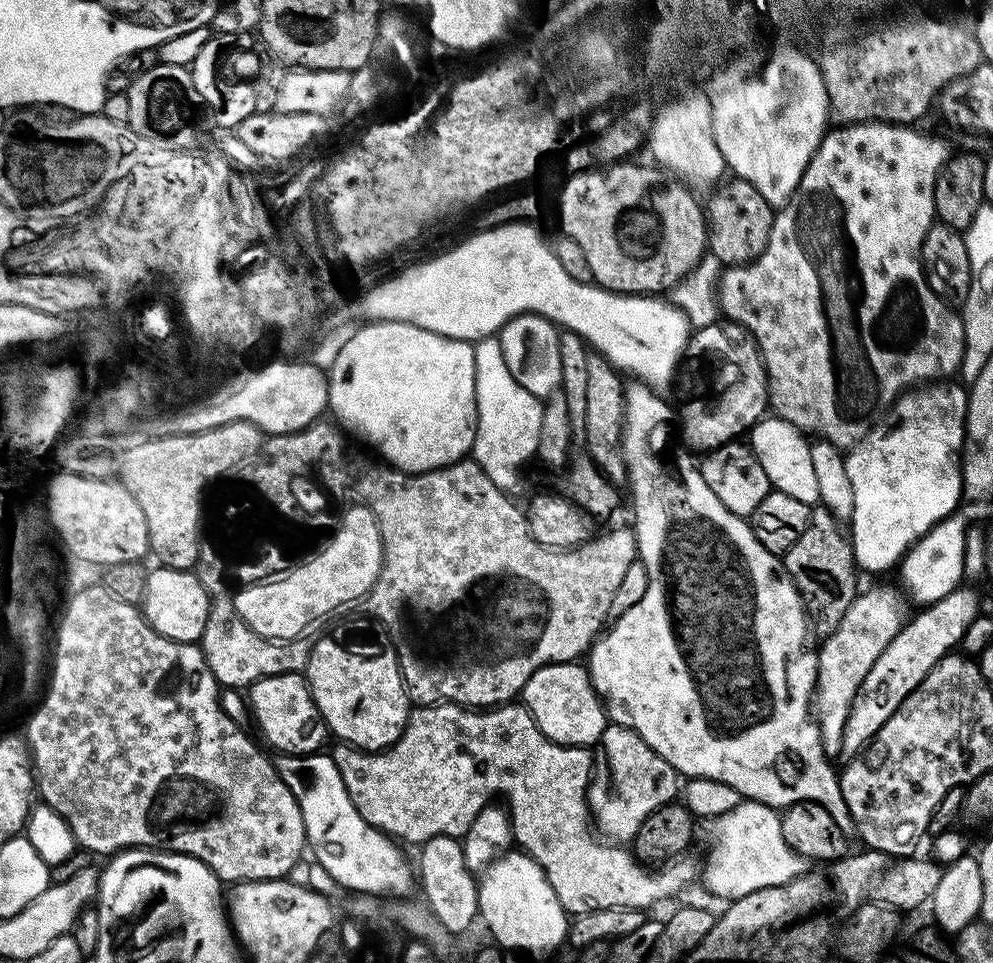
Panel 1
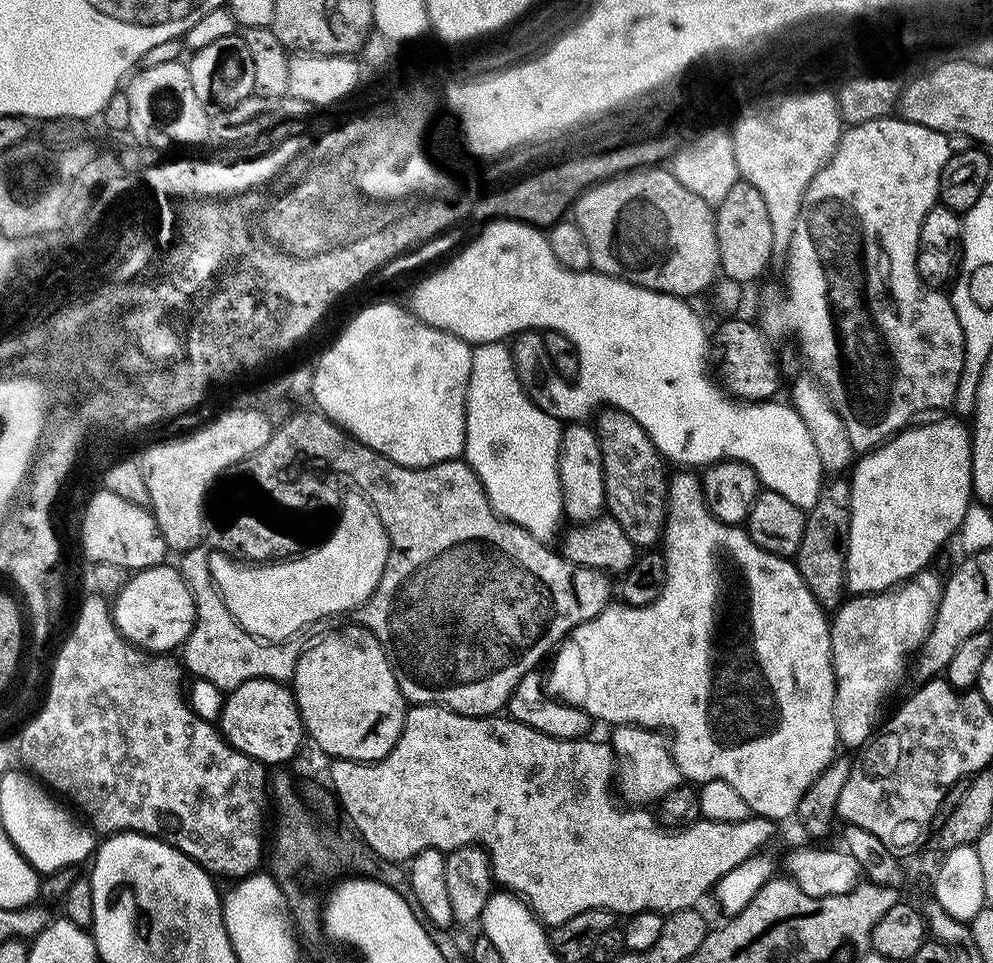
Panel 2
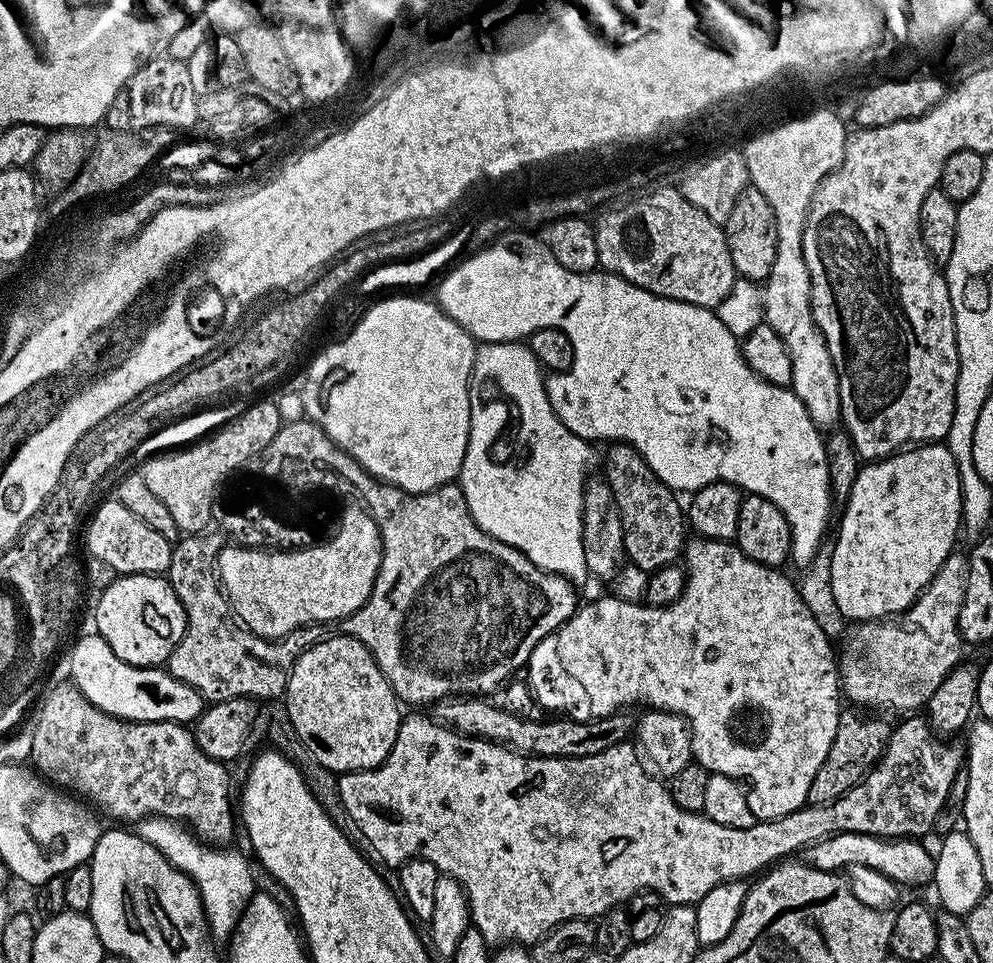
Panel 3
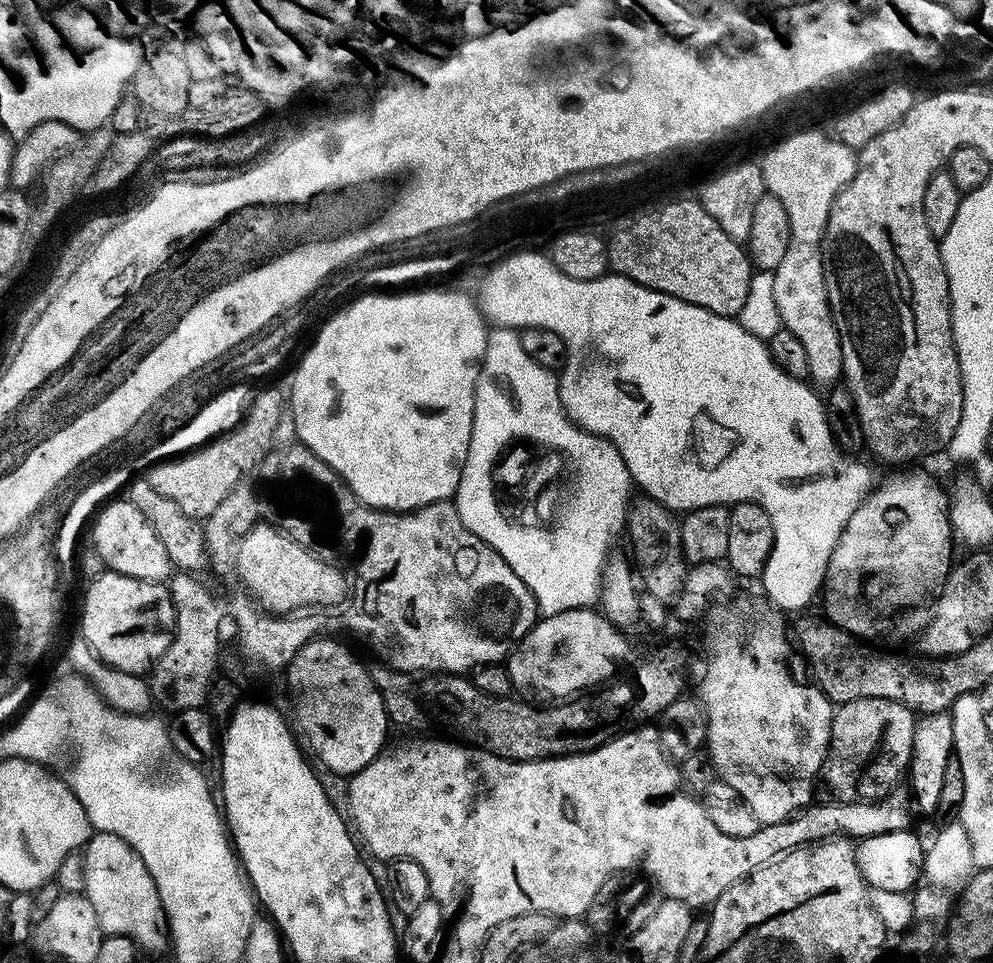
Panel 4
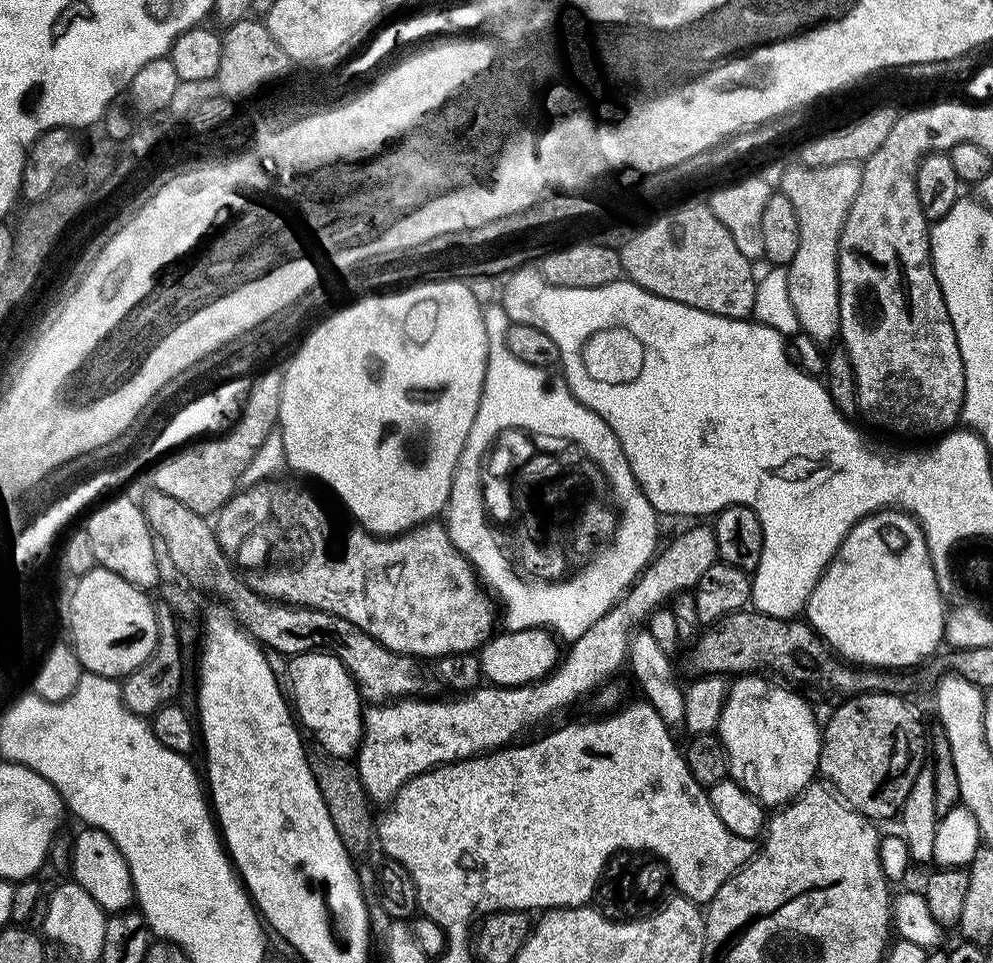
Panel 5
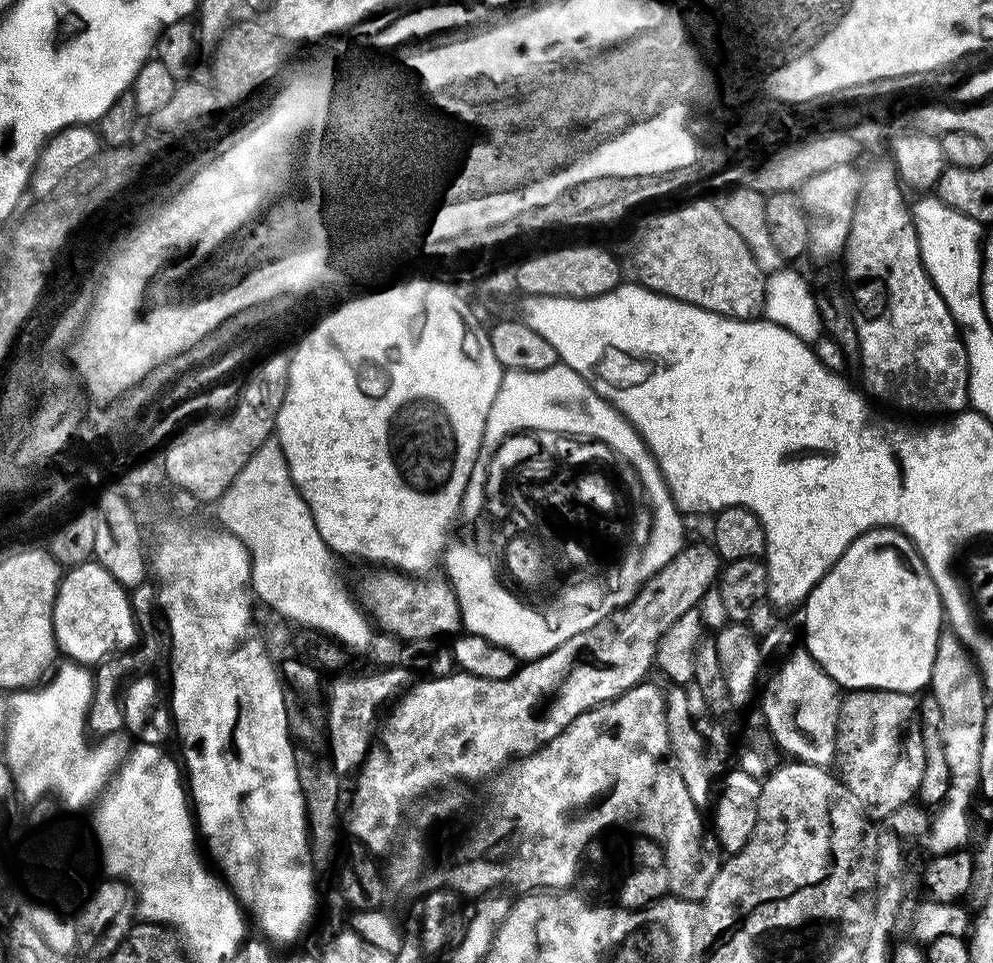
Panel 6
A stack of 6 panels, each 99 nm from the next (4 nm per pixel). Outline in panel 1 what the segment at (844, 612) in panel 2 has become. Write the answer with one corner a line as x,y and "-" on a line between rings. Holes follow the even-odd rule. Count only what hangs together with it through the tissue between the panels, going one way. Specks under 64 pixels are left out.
872,588
869,592
861,591
857,595
850,610
846,610
842,622
838,622
838,630
834,630
834,634
827,636
819,645
814,716
820,728
820,741
825,756
839,757
846,718
852,709
856,691
862,686
866,674
870,674
870,666
878,662
878,654
890,646
905,623
906,615
899,596
888,588

